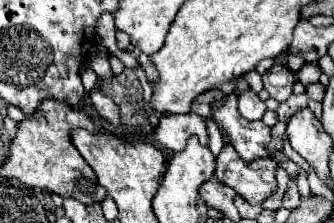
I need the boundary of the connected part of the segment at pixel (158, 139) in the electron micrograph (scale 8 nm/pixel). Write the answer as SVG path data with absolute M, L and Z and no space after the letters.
M195 113L161 117L159 125L153 129L153 141L165 149L181 151L191 135L197 135L203 145L207 145L205 123Z

